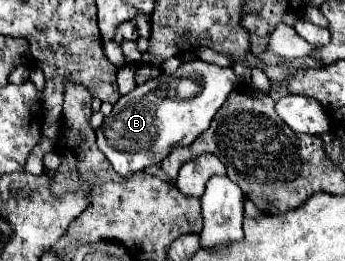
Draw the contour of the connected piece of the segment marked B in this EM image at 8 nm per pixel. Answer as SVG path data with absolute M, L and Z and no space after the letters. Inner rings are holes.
M190 60L184 62L182 66L182 76L168 76L168 74L160 74L154 80L148 80L140 86L136 86L134 92L120 96L120 100L114 104L114 110L108 118L104 118L102 126L96 130L96 138L98 138L98 148L106 154L106 158L110 160L110 164L114 166L114 170L124 176L130 178L130 174L148 168L150 164L160 164L172 148L176 146L188 146L194 142L196 136L200 136L212 122L214 114L218 112L218 108L226 102L228 94L236 88L236 74L232 68L222 68L216 64L208 64L202 60Z

